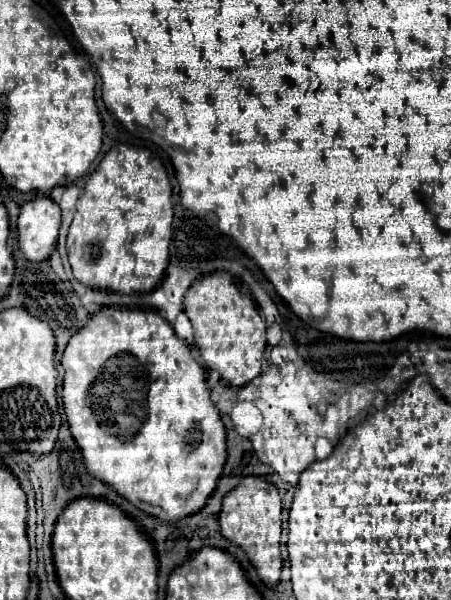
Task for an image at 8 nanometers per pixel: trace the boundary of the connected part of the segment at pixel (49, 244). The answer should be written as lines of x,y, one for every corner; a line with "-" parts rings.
36,198
22,204
18,214
18,244
32,262
42,262
56,248
60,228
60,208
48,198

